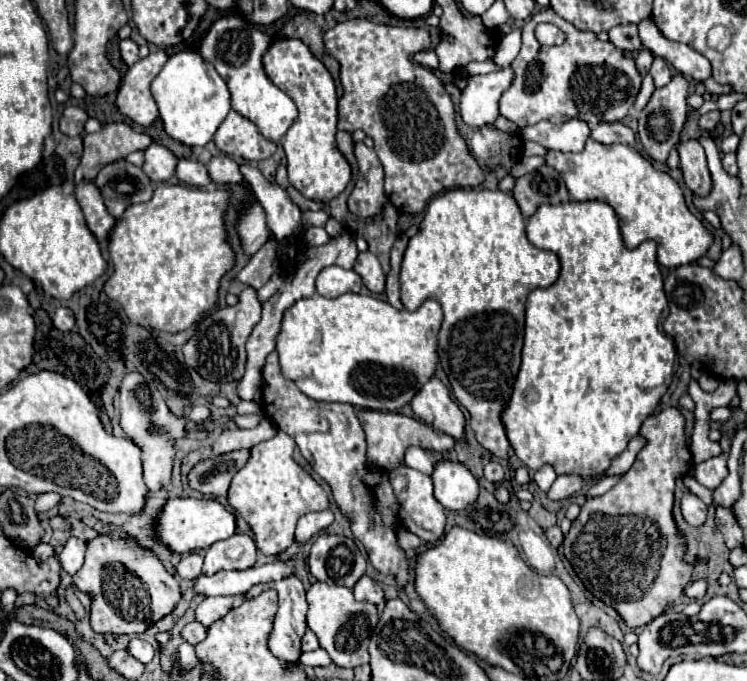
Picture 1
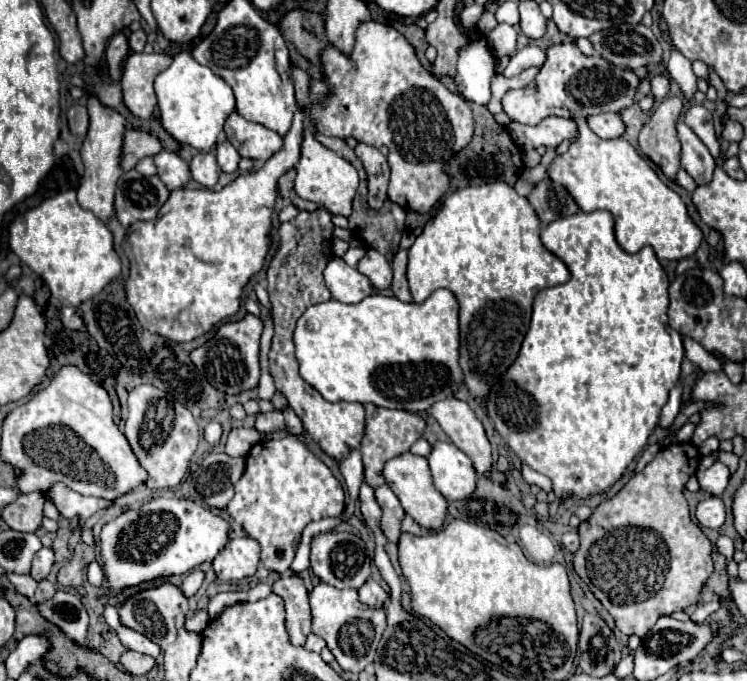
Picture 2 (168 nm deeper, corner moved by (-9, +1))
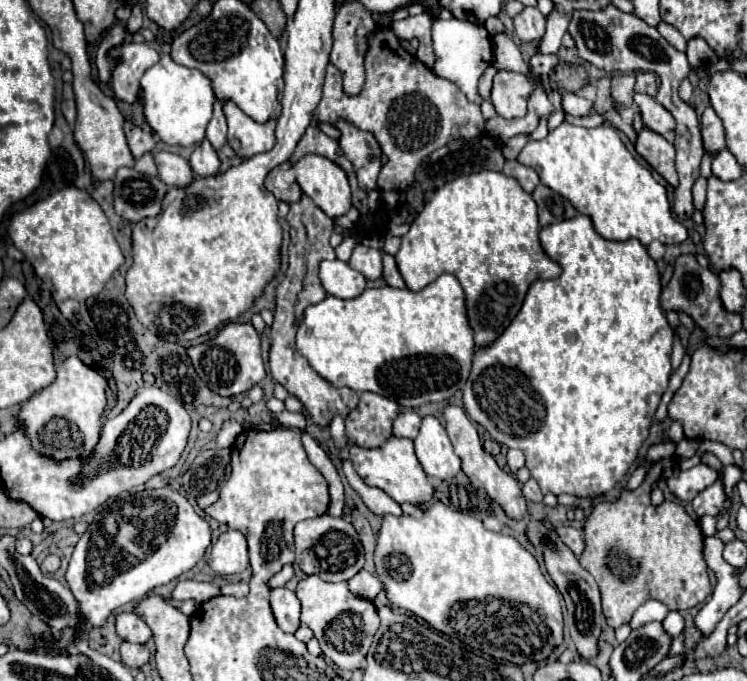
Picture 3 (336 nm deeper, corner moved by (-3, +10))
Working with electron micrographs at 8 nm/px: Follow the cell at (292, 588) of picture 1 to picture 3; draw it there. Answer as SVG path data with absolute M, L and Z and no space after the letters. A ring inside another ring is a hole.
M285 586L273 588L271 590L271 608L273 608L275 620L283 632L293 634L299 628L299 624L301 624L301 620L299 620L301 602L299 602L295 592L291 592Z

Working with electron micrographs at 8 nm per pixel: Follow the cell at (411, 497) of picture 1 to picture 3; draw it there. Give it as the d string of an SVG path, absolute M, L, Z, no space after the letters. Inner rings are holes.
M391 436L381 448L373 448L373 450L365 450L365 448L351 444L349 454L351 454L351 462L353 462L357 474L369 486L377 486L377 488L385 490L395 502L399 502L399 504L409 502L409 504L421 506L433 498L433 486L429 484L427 474L423 472L419 460L415 456L413 440Z

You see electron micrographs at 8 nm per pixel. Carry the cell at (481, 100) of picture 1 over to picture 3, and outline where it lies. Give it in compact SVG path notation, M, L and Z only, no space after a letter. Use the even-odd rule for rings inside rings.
M535 54L535 56L531 58L529 70L531 70L535 76L541 76L541 74L551 72L551 70L557 66L557 62L559 62L559 58L557 58L555 54L549 54L549 56L545 56L545 54Z

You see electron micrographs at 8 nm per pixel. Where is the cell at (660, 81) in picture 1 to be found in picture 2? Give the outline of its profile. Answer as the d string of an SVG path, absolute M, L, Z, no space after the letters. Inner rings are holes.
M657 75L651 79L651 93L655 101L663 101L669 93L669 77L667 75Z

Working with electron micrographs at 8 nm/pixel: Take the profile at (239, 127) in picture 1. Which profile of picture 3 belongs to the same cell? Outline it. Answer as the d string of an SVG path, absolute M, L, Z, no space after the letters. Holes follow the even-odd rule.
M225 102L223 112L229 124L227 140L241 158L251 158L275 146L275 120L259 124L241 112L235 104Z

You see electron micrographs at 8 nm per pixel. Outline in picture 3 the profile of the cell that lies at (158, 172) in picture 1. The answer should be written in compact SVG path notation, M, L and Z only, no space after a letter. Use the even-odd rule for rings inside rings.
M157 152L155 154L155 164L159 168L159 178L171 188L171 186L187 186L193 180L191 166L185 158L173 152Z

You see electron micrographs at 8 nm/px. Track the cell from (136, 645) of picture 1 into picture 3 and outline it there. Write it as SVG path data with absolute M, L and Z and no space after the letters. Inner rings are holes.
M121 612L115 616L115 630L117 630L117 636L121 636L127 642L145 644L151 638L149 626L139 616L127 614L127 612Z

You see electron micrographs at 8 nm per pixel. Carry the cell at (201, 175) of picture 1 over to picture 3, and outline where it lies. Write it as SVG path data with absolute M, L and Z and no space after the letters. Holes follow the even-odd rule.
M203 140L199 146L195 146L191 158L189 158L189 164L191 164L191 170L195 172L195 176L213 176L217 174L219 170L219 158L217 158L217 152L213 150L213 146Z

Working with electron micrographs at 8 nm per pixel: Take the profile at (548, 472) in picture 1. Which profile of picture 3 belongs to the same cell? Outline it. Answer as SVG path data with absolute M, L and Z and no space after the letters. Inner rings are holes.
M509 450L509 452L507 452L507 464L509 464L509 470L511 470L513 474L517 474L517 470L525 466L525 456L523 456L523 452L519 452L519 450Z

